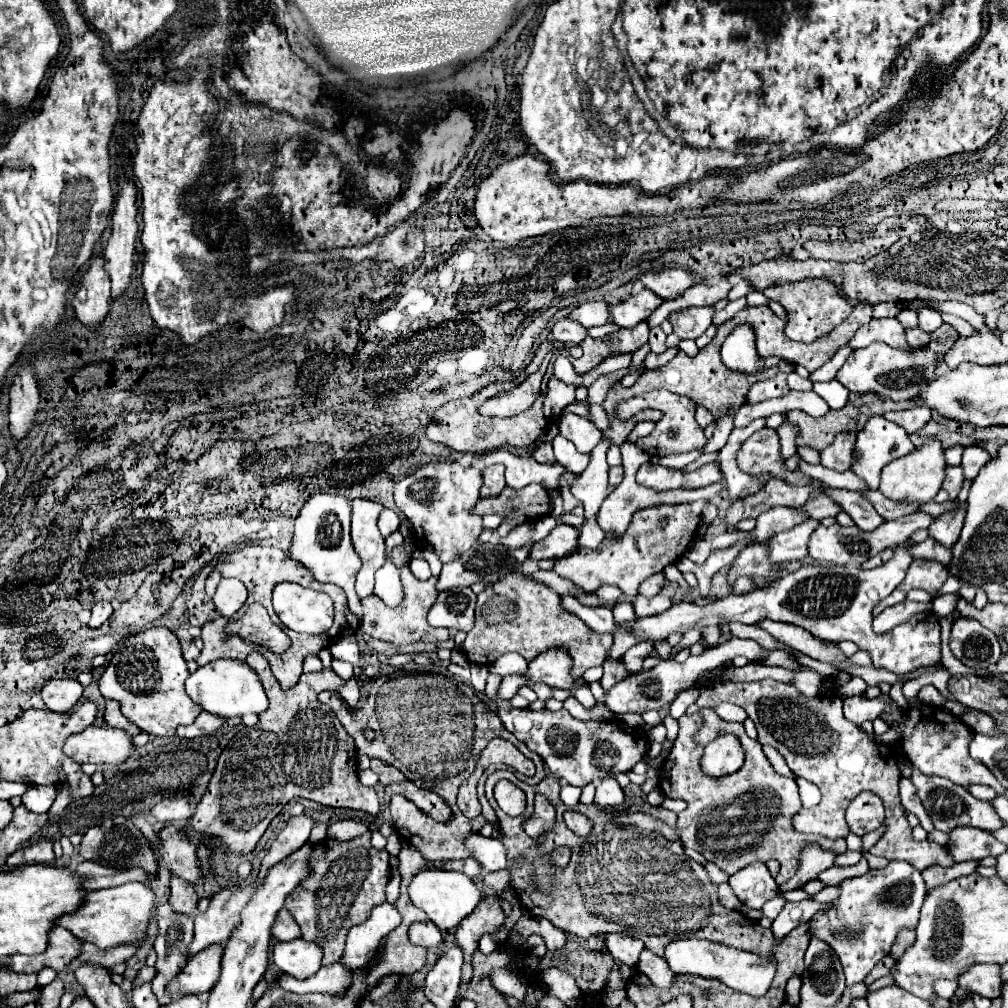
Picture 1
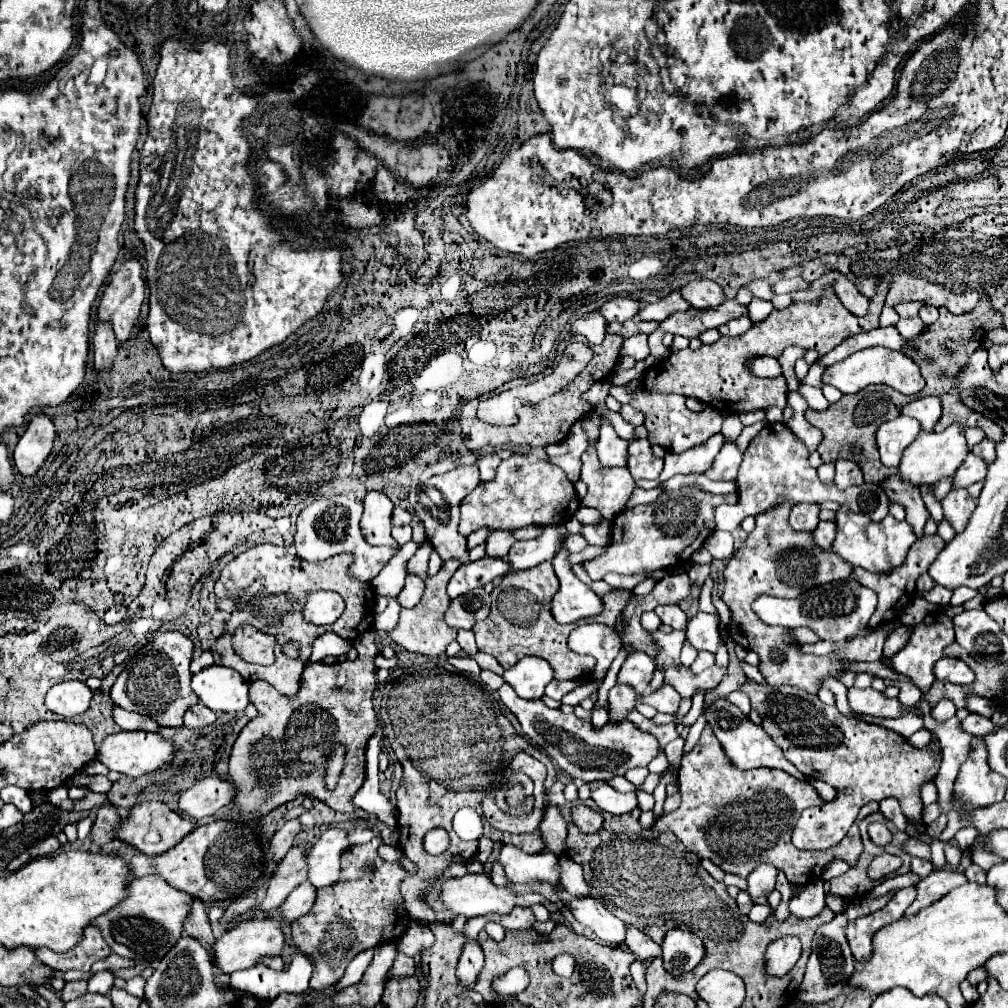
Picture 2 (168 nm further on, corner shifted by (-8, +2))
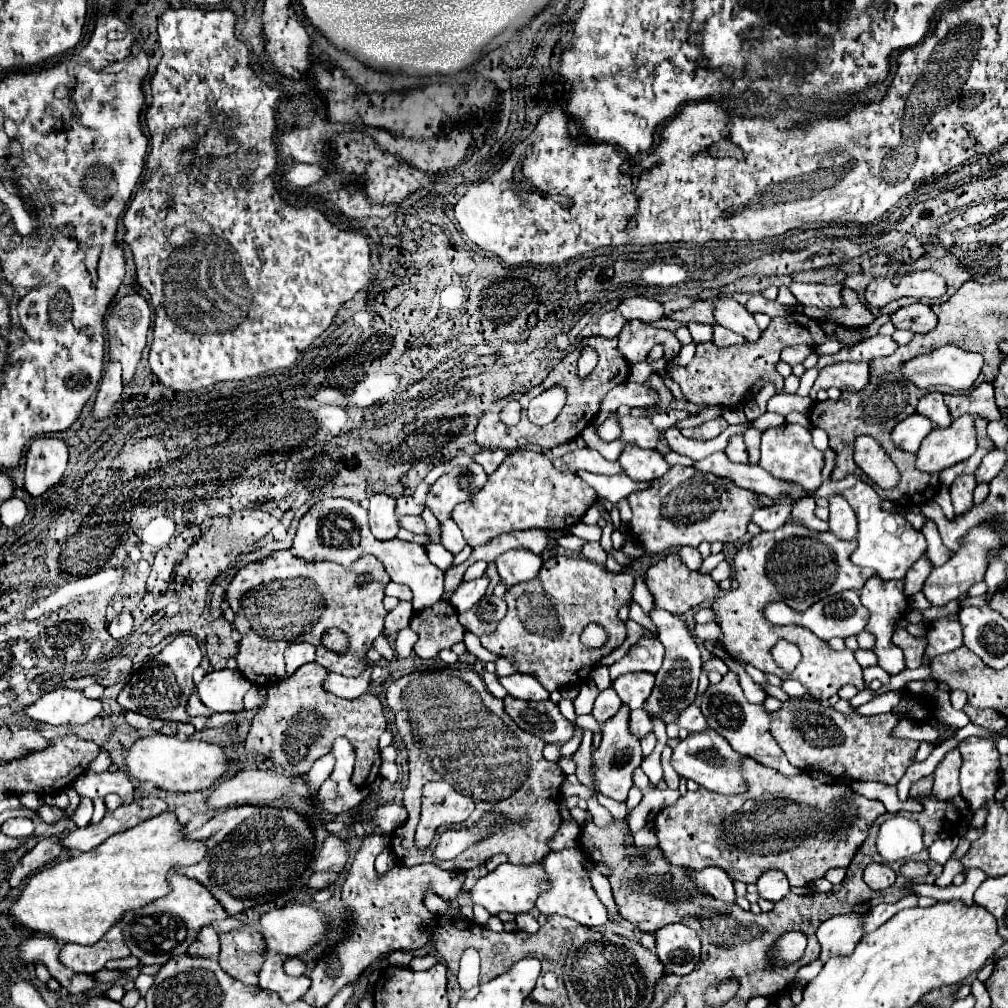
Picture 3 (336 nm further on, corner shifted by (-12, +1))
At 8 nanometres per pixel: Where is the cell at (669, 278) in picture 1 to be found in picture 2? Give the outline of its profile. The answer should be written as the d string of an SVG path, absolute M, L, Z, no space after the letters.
M694 280L690 282L688 286L684 286L680 290L680 294L684 296L686 302L690 302L696 310L712 310L720 304L724 304L726 296L724 296L724 290L712 282L712 280Z

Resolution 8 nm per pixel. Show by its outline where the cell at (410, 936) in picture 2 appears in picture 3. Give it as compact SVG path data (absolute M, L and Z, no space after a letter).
M396 951L396 953L388 955L388 963L396 965L396 967L406 967L412 961L412 957L414 957L412 951Z

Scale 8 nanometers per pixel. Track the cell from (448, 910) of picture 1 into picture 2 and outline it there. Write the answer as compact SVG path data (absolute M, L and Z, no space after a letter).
M466 874L456 880L448 880L442 886L442 900L446 910L464 914L466 918L482 914L510 914L516 906L516 892L510 888L494 886L486 874Z

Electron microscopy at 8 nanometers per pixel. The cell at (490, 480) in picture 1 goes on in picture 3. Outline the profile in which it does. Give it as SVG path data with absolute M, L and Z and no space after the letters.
M486 449L486 451L480 451L476 457L474 457L474 461L476 463L480 463L482 467L484 467L484 471L490 475L490 473L494 473L496 469L498 469L498 465L506 459L506 451L504 449Z

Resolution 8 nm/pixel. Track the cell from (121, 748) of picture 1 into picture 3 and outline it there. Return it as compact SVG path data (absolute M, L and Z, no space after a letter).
M150 735L138 739L128 751L126 751L126 769L130 777L138 781L154 783L156 787L168 789L168 791L198 791L210 787L224 771L228 759L222 753L222 747L216 743L204 743L204 741L184 741L178 735Z

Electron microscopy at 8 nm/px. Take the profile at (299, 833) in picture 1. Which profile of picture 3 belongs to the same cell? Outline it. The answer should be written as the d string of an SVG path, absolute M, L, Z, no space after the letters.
M242 925L230 933L220 933L220 967L234 979L242 981L244 985L256 985L258 983L258 971L264 963L264 941L262 935L252 925Z

